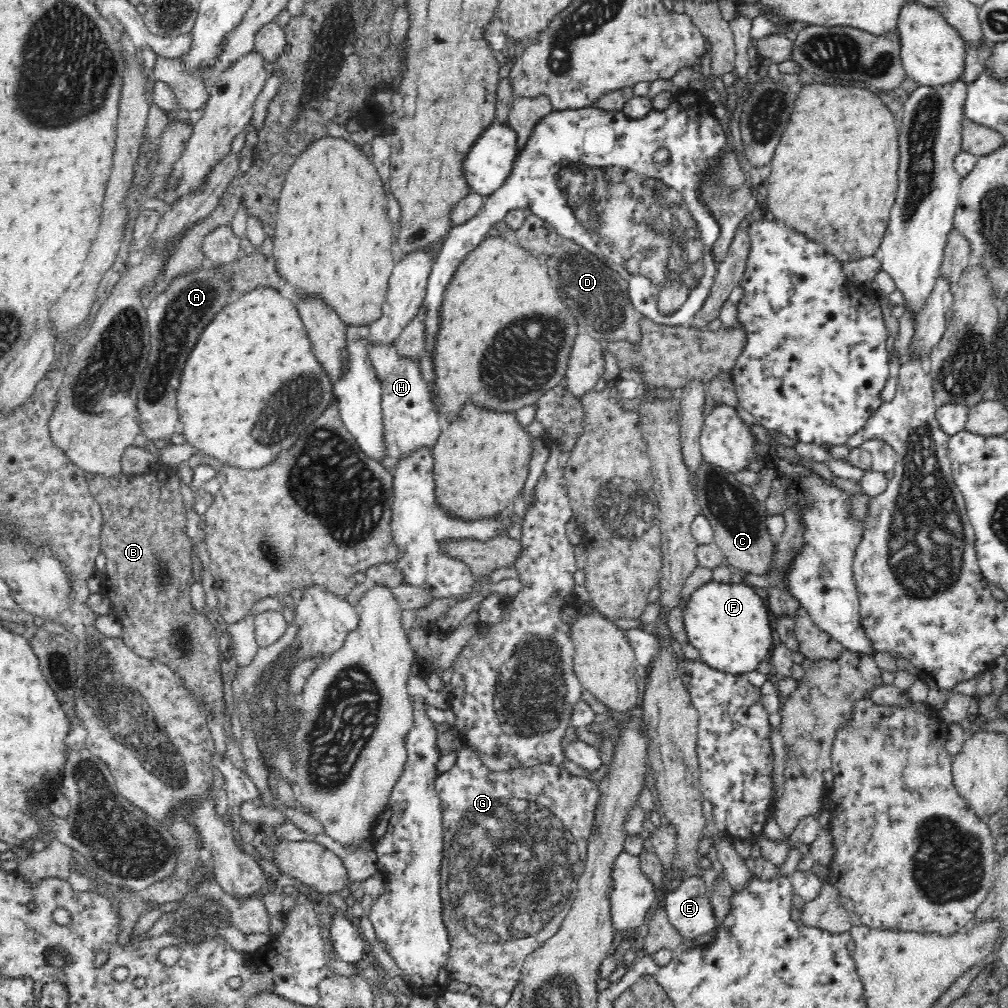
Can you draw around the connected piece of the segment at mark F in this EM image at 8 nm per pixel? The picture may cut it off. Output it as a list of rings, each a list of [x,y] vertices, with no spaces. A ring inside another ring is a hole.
[[[708,581],[688,596],[684,626],[689,642],[700,654],[698,660],[725,673],[747,674],[756,670],[774,647],[770,613],[766,600],[750,584]]]

